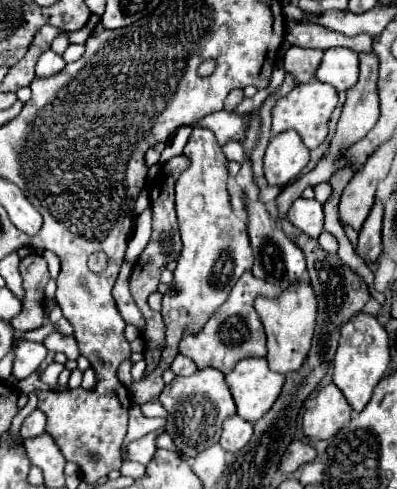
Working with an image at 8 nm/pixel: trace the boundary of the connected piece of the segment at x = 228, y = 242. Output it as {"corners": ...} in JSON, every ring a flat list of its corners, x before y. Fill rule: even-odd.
{"corners":[[193,128,183,154,191,160,189,168,179,176,175,186,177,198,177,218,179,232,183,240,183,250,177,258,177,268,173,272,171,290,163,294,163,320,165,320,165,346,161,350,159,364,149,372,147,380,137,380,129,388,131,400,135,404,145,404,157,400,163,390,163,372,169,368,173,358,179,354,177,346,185,330,201,328,209,316,227,300,233,284,245,270,253,266,253,252,249,246,249,236,245,222,233,214,229,192,227,192,227,158,209,128]]}

